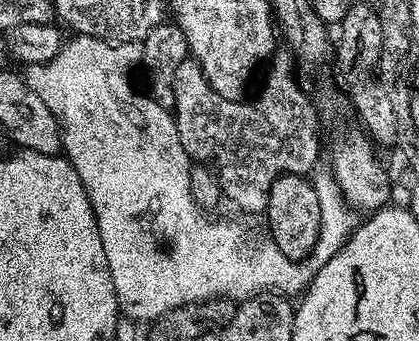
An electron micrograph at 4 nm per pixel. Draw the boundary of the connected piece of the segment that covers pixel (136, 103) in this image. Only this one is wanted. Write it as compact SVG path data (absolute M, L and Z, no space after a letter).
M76 35L71 39L65 40L64 46L60 48L58 55L54 55L54 59L50 59L41 65L29 65L22 73L24 84L30 87L30 91L34 91L34 95L38 95L38 99L42 99L42 103L46 103L46 107L50 107L50 111L60 123L62 153L63 156L68 158L68 162L74 167L74 171L78 171L78 175L84 184L86 195L92 204L92 210L98 223L98 235L102 235L102 251L106 251L106 263L110 263L110 275L114 281L116 300L121 314L138 323L143 323L143 321L148 323L178 306L194 304L196 302L208 303L213 299L220 299L216 297L247 299L254 293L263 293L265 291L275 291L285 295L293 295L292 293L296 292L296 294L299 294L307 286L308 282L312 280L312 276L323 265L330 263L330 259L334 259L336 252L348 242L349 237L352 235L352 230L358 224L357 214L353 212L348 202L345 201L336 180L327 172L320 173L317 177L313 176L311 178L311 183L318 199L320 228L316 230L316 241L312 244L311 249L308 250L308 256L301 257L299 261L291 261L286 255L282 255L282 251L278 251L278 247L272 240L264 239L264 241L259 241L258 238L252 237L251 231L242 222L227 221L224 217L212 217L216 215L209 215L205 210L198 208L192 201L192 196L190 195L190 158L178 139L178 127L176 126L175 116L169 110L162 108L147 92L136 93L135 87L132 86L132 68L136 64L139 66L141 61L142 49L135 41L113 43L111 41L103 41L97 37L81 37Z

